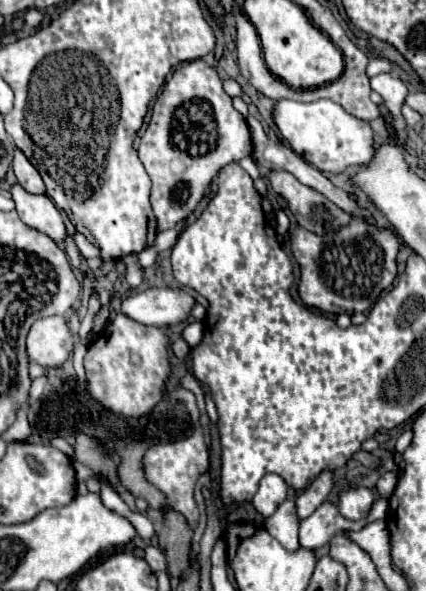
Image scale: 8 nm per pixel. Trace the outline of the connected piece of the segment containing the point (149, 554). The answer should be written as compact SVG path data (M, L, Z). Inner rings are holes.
M147 545L147 547L145 547L145 557L143 557L143 559L147 561L147 565L149 565L153 571L165 571L165 569L167 569L165 555L163 555L163 551L161 551L159 547L155 547L155 545Z

